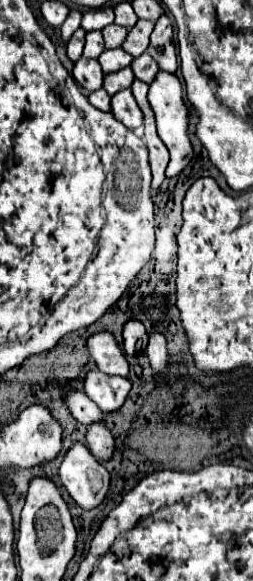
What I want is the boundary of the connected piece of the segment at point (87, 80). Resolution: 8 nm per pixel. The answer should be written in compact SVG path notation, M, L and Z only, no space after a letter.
M82 57L74 65L74 73L72 75L78 81L78 85L88 89L88 91L100 89L102 81L104 81L104 71L102 71L100 63L96 59L86 59L86 57Z

